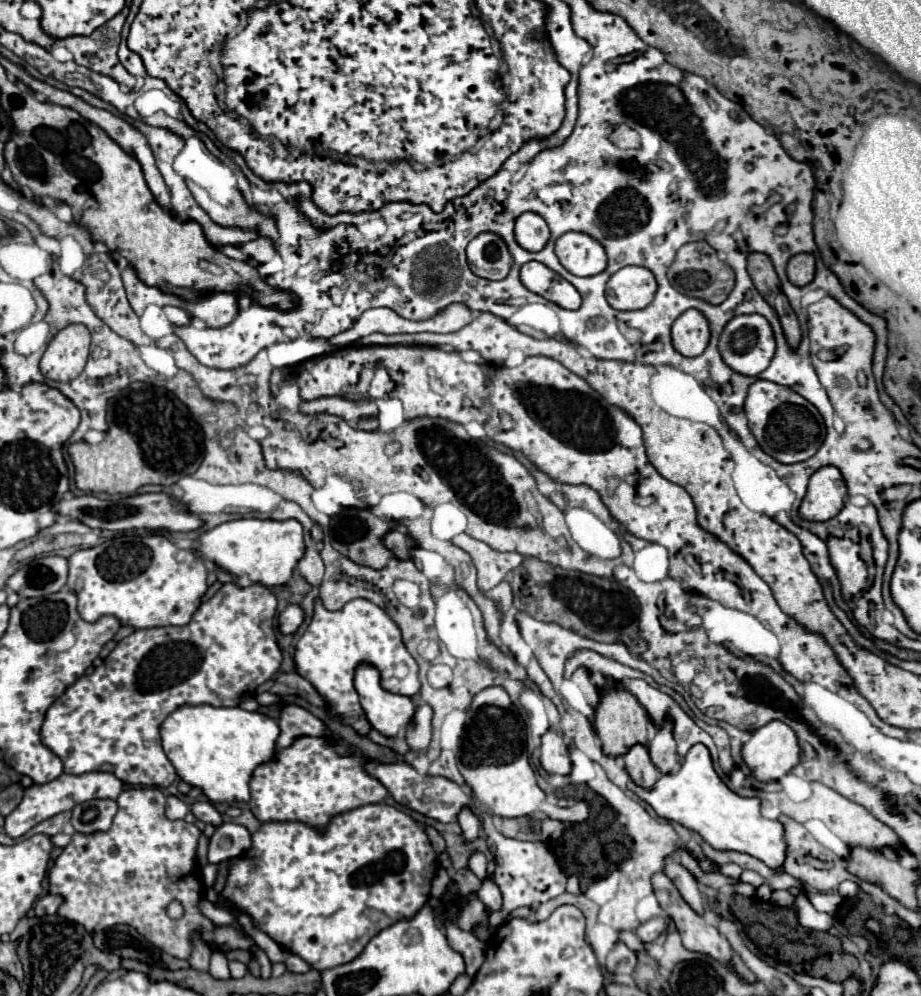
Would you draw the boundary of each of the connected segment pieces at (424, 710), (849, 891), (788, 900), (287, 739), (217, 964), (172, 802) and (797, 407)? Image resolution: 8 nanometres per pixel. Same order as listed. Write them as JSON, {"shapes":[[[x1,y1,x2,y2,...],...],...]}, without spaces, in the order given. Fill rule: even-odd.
{"shapes":[[[428,704,416,706,414,718,412,718,408,732,406,732,406,740,414,752,422,752,428,748,430,736,432,736,430,720,432,720,432,708]],[[844,880,836,886,836,894,840,894,842,898,852,898,852,896,856,896,856,892,858,892,858,886,850,880]],[[778,890,778,892,772,892,772,902,776,902,778,906,784,906,784,908,790,908,790,910,796,910,796,904,794,904,794,896,786,890]],[[286,706,282,710,278,724,280,724,280,738,276,740,278,748,290,746,298,736,324,736,324,734,330,736,324,722,320,722,316,716,312,716,308,710,300,706]],[[212,952,212,960,210,960,210,970,208,970,214,978,228,978,228,960,222,952]],[[168,796,166,816,168,816,170,820,180,820,180,818,184,818,186,814,188,814,188,806,186,806,180,798,176,798,176,796]],[[756,380,748,390,744,410,758,446,782,464,794,464,812,458,826,438,826,426,816,406,788,386,780,386,770,380]]]}

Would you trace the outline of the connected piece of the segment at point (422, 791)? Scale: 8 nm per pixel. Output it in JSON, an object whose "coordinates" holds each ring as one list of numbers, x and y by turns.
{"coordinates":[[372,760,372,762,368,762,366,770,388,788,388,792,392,794,392,798,398,804,408,806,408,808,412,808,412,810,416,810,424,816,430,816,438,822,454,822,458,812,462,810,462,804,466,804,466,800,472,800,466,794,466,790,462,786,458,786,456,782,452,782,448,778,442,778,442,776,438,776,438,778,428,776,428,774,422,776,410,764,402,764,402,762,398,762,398,764,380,764,380,762]]}

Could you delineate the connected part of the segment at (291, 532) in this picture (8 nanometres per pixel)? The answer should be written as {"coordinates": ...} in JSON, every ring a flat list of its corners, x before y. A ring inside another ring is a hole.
{"coordinates":[[240,518,226,524,220,524,198,536,196,556,204,562,212,562,220,568,226,568,234,576,248,576,250,582,262,586,280,586,290,580,298,560,304,554,302,524,296,520,258,520,258,518]]}

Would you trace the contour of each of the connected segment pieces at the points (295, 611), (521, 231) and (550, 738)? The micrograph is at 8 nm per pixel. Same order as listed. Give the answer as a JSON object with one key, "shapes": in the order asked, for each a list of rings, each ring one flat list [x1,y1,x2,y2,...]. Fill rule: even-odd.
{"shapes":[[[290,604,280,614,280,632,282,634,294,634,300,628,302,622,304,622,304,610,302,610,302,606]],[[524,212,516,220,516,240,522,248,538,252,550,240,550,230,546,220,536,212]],[[548,730,542,736,540,762,542,762,542,768,550,774,570,774,572,762,570,762,568,746,564,744,564,738,558,732]]]}

